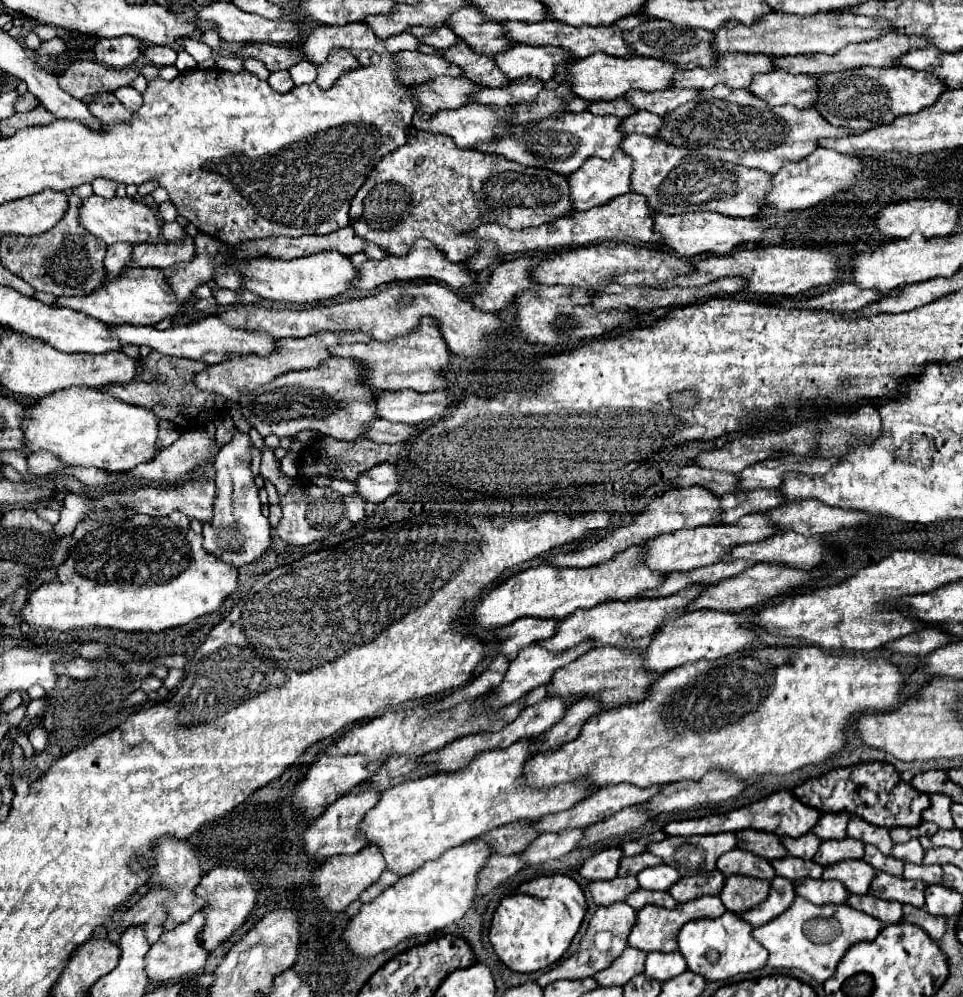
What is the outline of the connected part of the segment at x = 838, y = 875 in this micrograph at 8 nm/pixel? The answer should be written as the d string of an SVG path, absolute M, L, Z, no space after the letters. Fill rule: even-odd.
M853 859L839 861L831 867L825 867L823 871L823 879L837 879L855 895L867 895L873 877L875 877L875 869L869 863L853 861Z

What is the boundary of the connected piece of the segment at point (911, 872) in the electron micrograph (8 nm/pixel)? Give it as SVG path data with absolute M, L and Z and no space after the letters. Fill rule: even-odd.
M905 863L905 879L919 879L927 885L941 883L943 879L943 869L939 865L915 865L915 863Z

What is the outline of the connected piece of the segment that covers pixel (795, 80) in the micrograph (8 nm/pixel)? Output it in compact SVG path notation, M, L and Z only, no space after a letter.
M773 69L771 73L755 75L749 91L771 105L789 103L797 109L807 109L813 107L819 97L819 81L815 75L791 75L789 71Z

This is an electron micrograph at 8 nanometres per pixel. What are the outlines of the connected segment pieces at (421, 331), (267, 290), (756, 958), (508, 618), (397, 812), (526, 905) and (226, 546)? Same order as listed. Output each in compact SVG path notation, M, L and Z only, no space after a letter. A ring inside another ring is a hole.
M429 317L421 319L421 325L403 337L393 341L371 341L371 343L355 343L355 345L335 345L331 347L335 357L351 357L359 359L365 367L365 379L375 389L387 391L403 391L413 389L417 393L427 393L435 389L449 389L451 387L451 353L445 345L445 339L439 331L439 325Z
M321 251L309 257L299 257L289 261L273 259L273 257L251 259L251 263L241 269L241 275L243 275L245 287L263 299L289 301L289 303L315 303L315 301L339 297L349 289L353 289L359 273L349 257L337 251Z
M729 911L717 919L691 921L679 931L679 953L685 957L689 971L703 975L707 981L721 981L739 973L751 973L767 963L767 949L761 947L751 931L753 927L745 919Z
M629 547L607 563L593 567L555 567L539 565L523 573L513 575L489 595L483 597L481 605L475 611L475 621L481 627L503 627L519 617L555 617L565 619L577 609L589 609L605 601L631 601L643 591L659 587L667 573L651 571L645 563L643 547Z
M521 739L505 749L489 749L479 753L479 757L473 757L473 761L459 771L403 781L387 789L363 819L363 835L369 843L381 847L387 869L403 877L419 869L425 861L437 859L447 849L477 839L493 827L521 819L539 821L549 813L573 807L579 799L593 793L587 779L579 779L579 783L561 783L551 789L527 787L521 779L525 775L525 763L531 759L531 743L533 739Z
M549 875L535 879L537 895L531 893L515 893L501 899L491 931L489 941L493 943L499 959L513 971L531 973L545 969L561 959L561 955L569 949L575 933L587 911L587 901L583 889L565 875Z
M235 431L233 439L221 447L215 457L215 483L217 483L217 499L215 499L215 517L213 521L203 525L203 547L231 565L247 565L259 559L267 547L271 545L271 525L267 517L261 515L259 509L259 489L253 483L251 473L251 437L243 431Z

